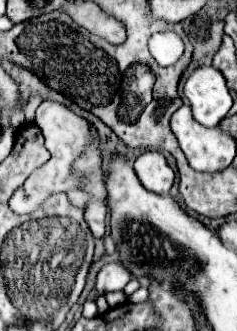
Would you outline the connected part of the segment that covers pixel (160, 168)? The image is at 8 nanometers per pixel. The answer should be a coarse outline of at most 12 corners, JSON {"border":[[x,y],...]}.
{"border":[[147,150],[135,160],[139,182],[167,194],[175,178],[165,156]]}

